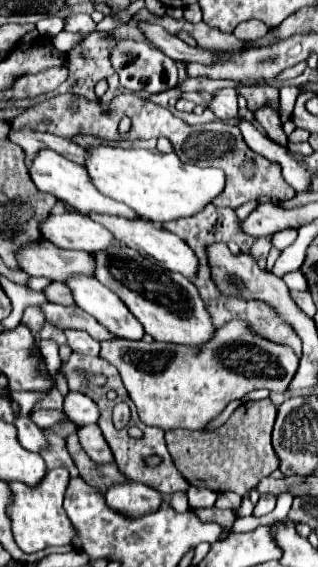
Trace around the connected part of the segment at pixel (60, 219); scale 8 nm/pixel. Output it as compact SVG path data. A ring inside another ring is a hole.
M79 213L49 215L39 223L41 235L61 249L81 249L81 251L101 251L105 247L121 245L117 239L105 231L99 223Z

